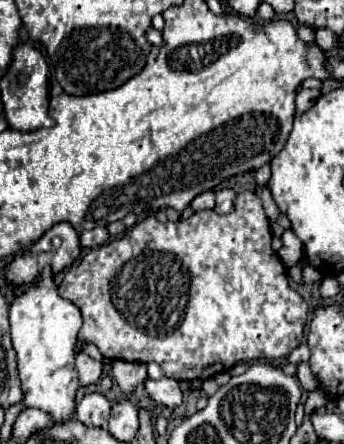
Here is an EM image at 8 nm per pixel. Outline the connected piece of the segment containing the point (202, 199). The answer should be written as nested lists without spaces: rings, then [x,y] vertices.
[[[208,191],[208,193],[202,193],[198,195],[192,203],[190,203],[190,209],[192,211],[204,211],[204,209],[214,209],[214,193]]]

